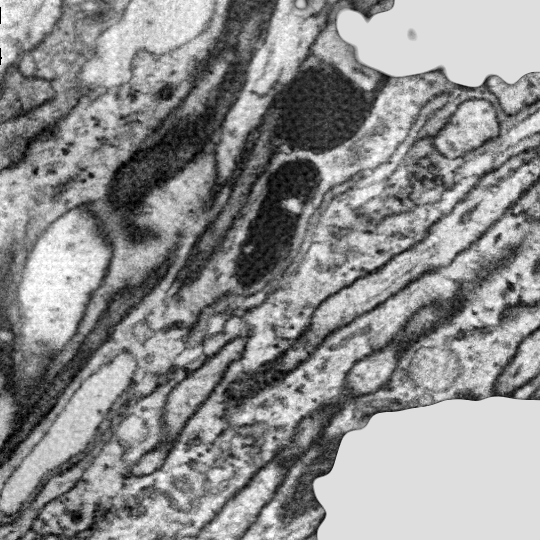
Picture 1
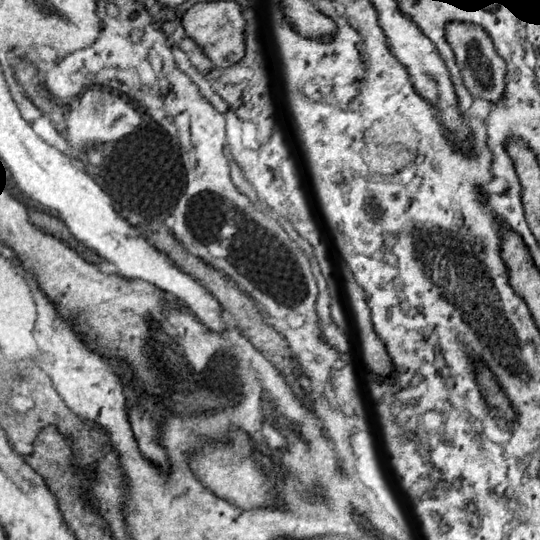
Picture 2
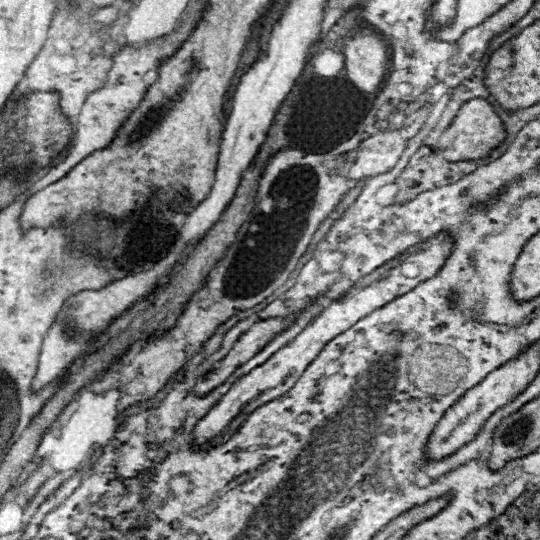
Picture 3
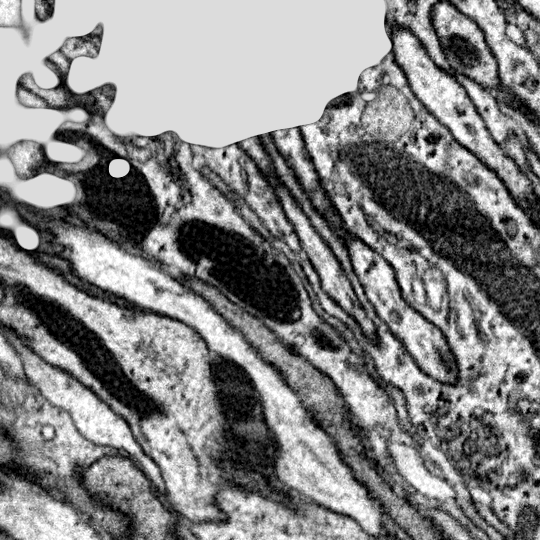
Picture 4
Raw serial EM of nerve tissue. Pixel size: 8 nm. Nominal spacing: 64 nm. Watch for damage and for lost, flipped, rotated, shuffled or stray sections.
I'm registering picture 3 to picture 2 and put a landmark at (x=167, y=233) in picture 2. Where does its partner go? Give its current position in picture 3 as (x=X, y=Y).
(x=271, y=151)

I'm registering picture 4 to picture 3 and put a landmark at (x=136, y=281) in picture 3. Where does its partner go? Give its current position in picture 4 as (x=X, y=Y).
(x=267, y=404)

